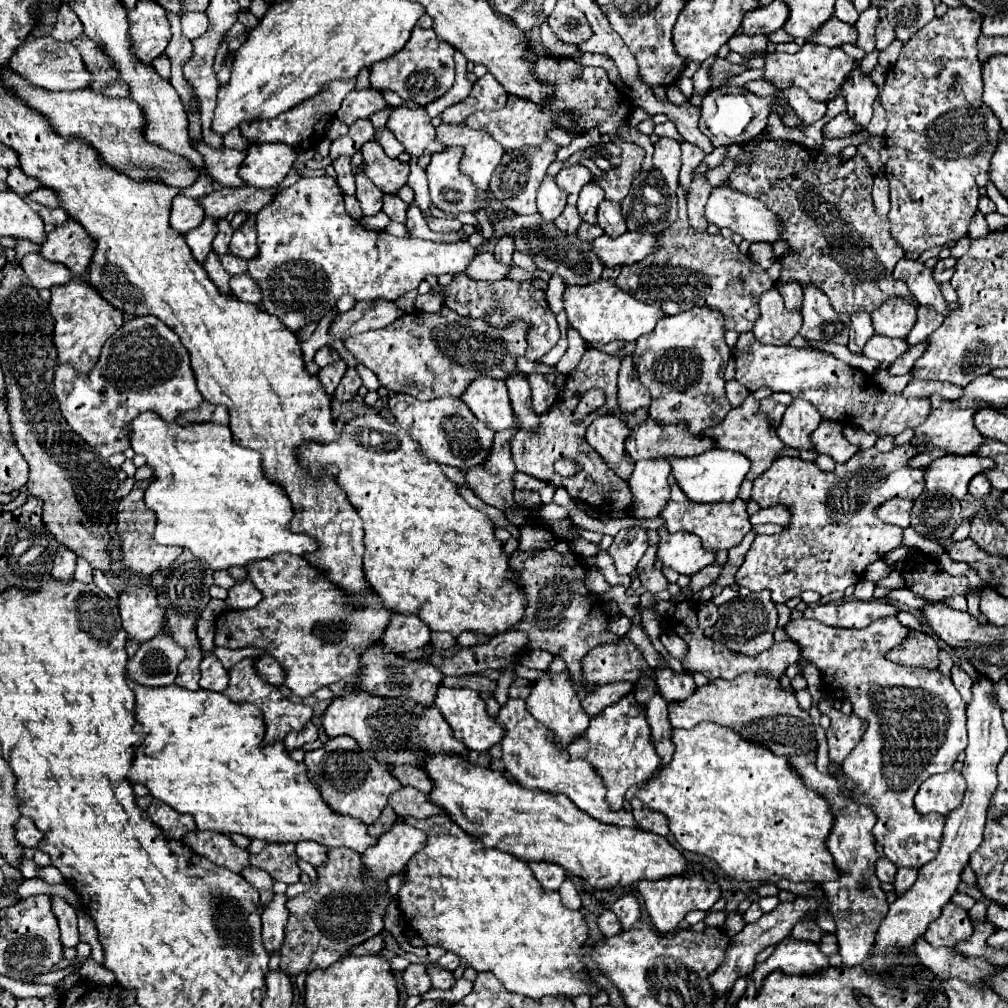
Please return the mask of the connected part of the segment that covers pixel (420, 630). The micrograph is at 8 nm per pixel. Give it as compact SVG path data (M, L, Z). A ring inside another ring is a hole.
M404 614L392 616L382 638L384 648L388 648L388 652L398 654L424 648L428 642L430 642L430 628L416 616L404 616Z

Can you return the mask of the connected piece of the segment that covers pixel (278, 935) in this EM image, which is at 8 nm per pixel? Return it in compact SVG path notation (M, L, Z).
M274 894L272 902L264 906L264 914L262 914L262 942L268 952L280 950L284 942L286 920L288 920L286 894Z

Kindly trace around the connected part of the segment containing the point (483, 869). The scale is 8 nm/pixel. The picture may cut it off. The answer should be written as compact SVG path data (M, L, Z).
M430 816L424 820L406 818L406 822L424 830L427 842L408 862L406 884L400 890L398 906L402 910L402 920L422 940L458 954L476 972L492 972L502 980L508 992L532 1000L544 996L576 998L580 994L600 994L600 986L592 980L584 960L584 946L590 932L582 912L562 906L558 892L544 892L526 862L512 854L484 848L480 840L460 830L450 816Z

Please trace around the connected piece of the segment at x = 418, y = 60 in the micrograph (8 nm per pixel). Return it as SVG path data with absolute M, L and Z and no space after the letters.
M416 26L416 30L412 32L408 44L396 52L394 56L390 56L388 60L380 60L376 64L372 64L372 74L370 74L370 84L372 88L384 92L396 92L402 100L414 100L420 106L426 106L434 100L438 100L440 96L444 96L452 84L454 84L454 48L450 44L444 44L444 40L440 40L436 36L436 32L430 28L420 28Z

